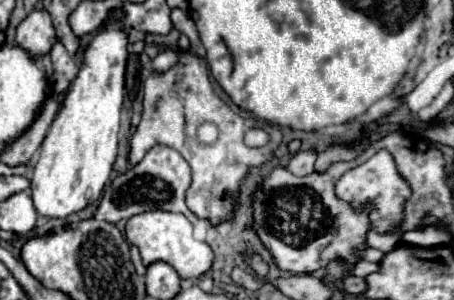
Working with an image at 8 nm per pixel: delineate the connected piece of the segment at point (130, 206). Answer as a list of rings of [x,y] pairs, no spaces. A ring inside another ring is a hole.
[[[156,145],[146,153],[146,157],[136,167],[130,167],[124,175],[118,175],[104,189],[100,207],[96,209],[94,217],[118,223],[120,219],[130,219],[132,215],[144,211],[162,209],[162,211],[184,213],[192,223],[198,223],[198,217],[190,213],[186,205],[186,193],[190,189],[190,181],[192,181],[192,169],[186,163],[186,159],[176,149],[170,149],[166,145]]]

